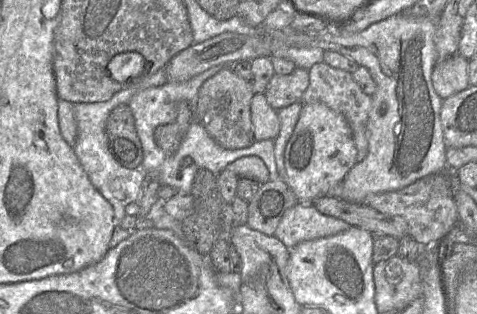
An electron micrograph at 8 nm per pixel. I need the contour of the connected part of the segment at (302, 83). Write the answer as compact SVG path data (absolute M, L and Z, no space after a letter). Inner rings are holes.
M296 67L287 75L274 74L264 91L268 104L280 110L300 102L309 85L309 70Z

